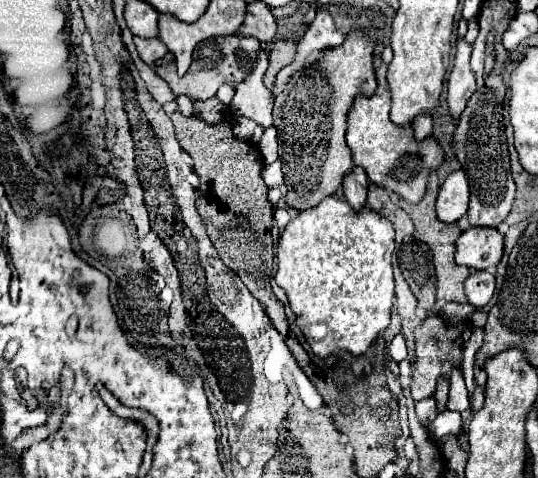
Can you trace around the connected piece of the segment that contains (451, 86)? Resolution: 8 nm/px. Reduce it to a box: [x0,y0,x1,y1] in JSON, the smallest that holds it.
[447,39,475,121]

